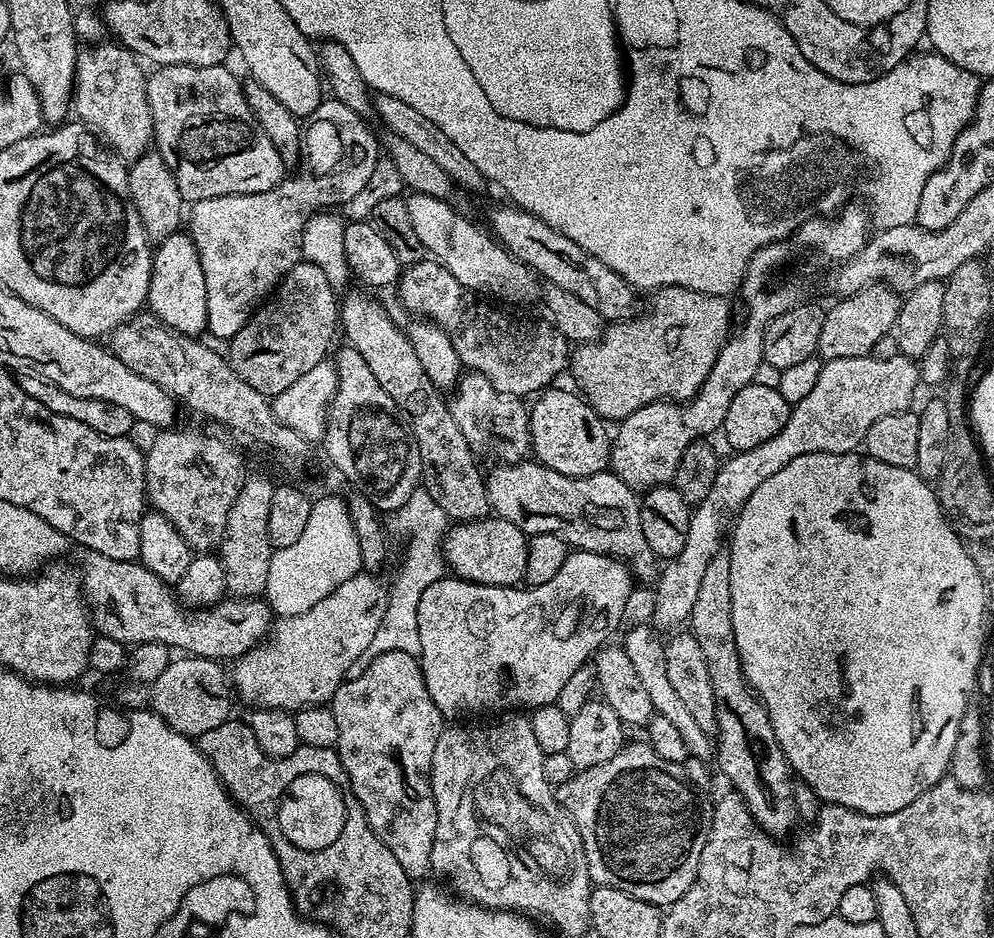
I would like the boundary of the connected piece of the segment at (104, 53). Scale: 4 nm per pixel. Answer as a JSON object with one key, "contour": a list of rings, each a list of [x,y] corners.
{"contour":[[[96,42],[79,49],[76,57],[76,86],[74,89],[74,112],[97,137],[103,138],[108,147],[125,162],[137,160],[143,152],[149,151],[154,144],[152,115],[148,101],[148,76],[145,65],[136,53],[119,42]]]}

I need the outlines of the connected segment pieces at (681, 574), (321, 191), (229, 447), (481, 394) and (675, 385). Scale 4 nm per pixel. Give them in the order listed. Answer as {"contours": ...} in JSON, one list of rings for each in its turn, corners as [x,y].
{"contours":[[[[869,354],[821,363],[816,380],[814,390],[792,405],[786,426],[782,426],[774,438],[766,438],[766,442],[745,452],[729,455],[729,460],[725,459],[719,465],[714,484],[705,500],[692,508],[690,534],[686,534],[682,554],[659,569],[650,619],[651,627],[657,633],[671,633],[689,619],[702,577],[706,574],[706,566],[722,548],[720,539],[726,536],[724,519],[739,513],[750,494],[754,494],[754,490],[758,490],[758,486],[762,486],[770,474],[778,474],[778,470],[782,470],[782,466],[787,466],[794,458],[815,452],[856,452],[864,443],[866,430],[870,430],[878,418],[903,412],[911,405],[908,403],[920,384],[920,369],[915,359],[903,354],[885,360]]],[[[335,98],[325,99],[315,110],[312,111],[312,115],[302,132],[302,160],[305,165],[308,163],[308,168],[312,171],[313,177],[289,175],[287,178],[281,180],[278,186],[274,186],[265,192],[259,192],[258,194],[242,194],[241,196],[223,196],[222,198],[210,198],[209,200],[198,200],[191,205],[190,215],[187,217],[186,224],[190,229],[190,235],[193,242],[196,243],[200,265],[202,266],[204,277],[206,278],[206,310],[208,311],[207,331],[209,333],[213,332],[221,342],[227,342],[232,339],[234,334],[238,334],[238,330],[242,330],[242,326],[246,326],[246,322],[252,317],[252,313],[256,311],[258,305],[261,302],[267,301],[269,297],[273,295],[274,289],[279,285],[280,281],[287,276],[288,271],[290,271],[295,264],[300,263],[302,259],[300,239],[304,233],[304,227],[307,224],[307,220],[316,212],[332,206],[328,204],[340,204],[340,206],[346,206],[350,202],[350,198],[354,198],[354,194],[358,194],[358,190],[364,188],[366,183],[364,152],[376,152],[379,148],[381,151],[382,148],[381,141],[380,144],[376,141],[376,136],[372,133],[371,126],[368,125],[364,119],[365,117],[361,115],[361,113],[350,110],[350,106],[346,106],[340,100]]],[[[173,426],[155,433],[152,445],[146,448],[144,458],[144,483],[146,496],[151,507],[161,512],[186,538],[193,553],[208,554],[219,545],[226,530],[226,518],[230,518],[230,508],[238,498],[246,479],[244,460],[236,453],[232,444],[227,444],[220,436],[207,436],[192,428]]],[[[465,371],[451,393],[449,412],[476,454],[489,452],[501,464],[518,464],[529,459],[532,451],[529,405],[514,394],[502,394],[481,372]]],[[[682,286],[658,288],[649,296],[652,297],[644,313],[641,311],[627,320],[609,323],[597,340],[576,344],[571,353],[570,372],[572,368],[579,395],[606,422],[625,420],[634,414],[634,410],[642,410],[642,406],[654,404],[657,400],[691,400],[706,382],[722,346],[733,331],[732,308],[728,305],[730,300],[727,296],[711,296],[698,290],[686,290]]]]}

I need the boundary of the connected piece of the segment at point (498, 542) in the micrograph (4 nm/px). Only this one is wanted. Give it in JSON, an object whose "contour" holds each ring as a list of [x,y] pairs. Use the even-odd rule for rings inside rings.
{"contour":[[[489,514],[483,519],[453,523],[444,533],[442,551],[451,575],[475,584],[507,588],[519,585],[524,579],[528,542],[529,537],[518,530],[514,522],[506,522],[501,516]]]}

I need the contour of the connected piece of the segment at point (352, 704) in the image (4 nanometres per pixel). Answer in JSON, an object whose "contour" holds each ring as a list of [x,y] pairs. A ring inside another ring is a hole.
{"contour":[[[390,650],[386,654],[371,657],[367,662],[368,665],[365,663],[355,675],[338,686],[330,701],[334,722],[338,722],[335,749],[340,754],[340,761],[352,784],[352,793],[358,798],[368,825],[374,834],[378,834],[378,838],[382,838],[382,842],[386,842],[386,846],[390,846],[390,854],[398,858],[409,878],[413,882],[420,882],[425,879],[424,875],[429,875],[432,867],[432,847],[436,833],[432,759],[434,746],[438,746],[438,738],[446,727],[446,720],[441,716],[438,706],[434,706],[430,690],[426,690],[426,678],[417,657],[400,650]]]}

